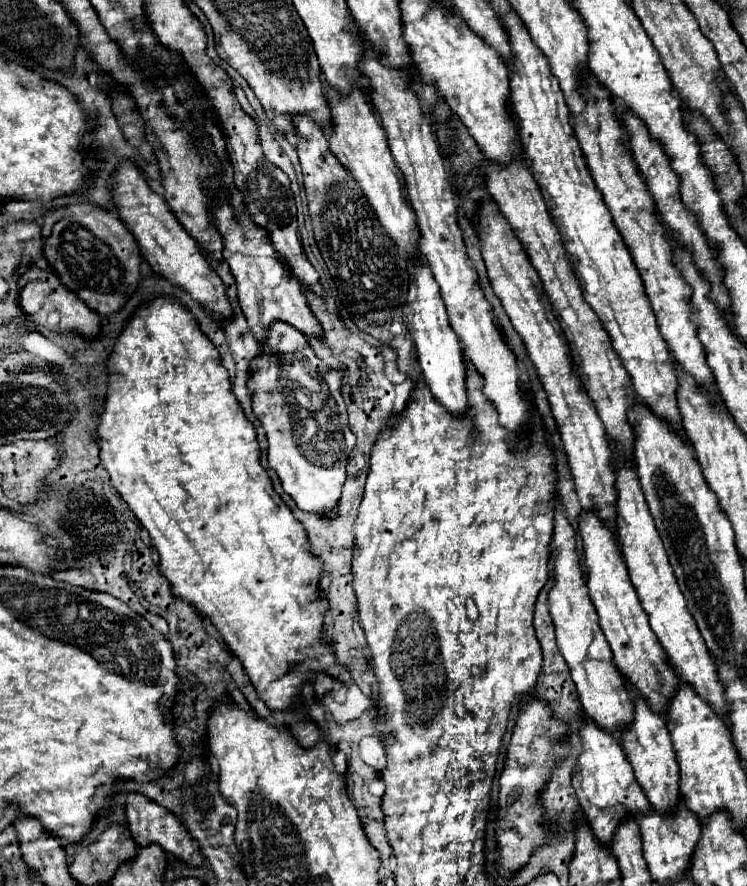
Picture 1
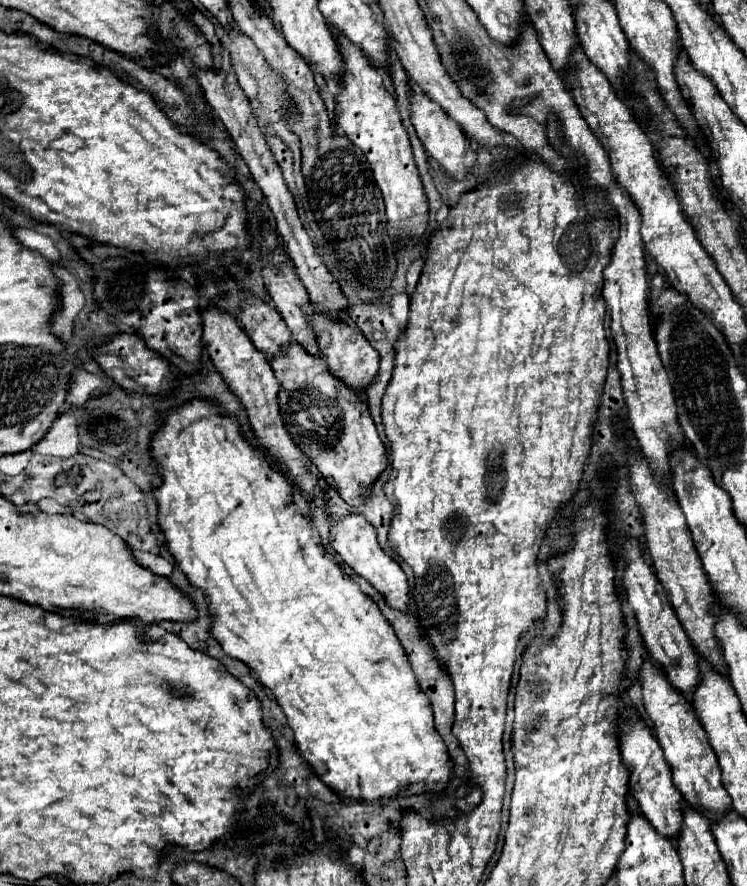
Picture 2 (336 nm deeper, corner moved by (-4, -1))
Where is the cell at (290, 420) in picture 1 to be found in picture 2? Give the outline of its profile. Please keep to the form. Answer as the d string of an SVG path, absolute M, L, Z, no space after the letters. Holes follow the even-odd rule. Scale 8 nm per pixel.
M356 512L344 514L340 518L334 518L330 522L330 548L334 552L338 552L342 556L342 560L360 576L364 576L378 592L382 592L386 596L386 602L392 608L398 610L406 610L408 606L408 582L406 582L406 574L402 572L402 568L398 566L398 562L394 562L380 546L376 540L376 528L362 516Z

